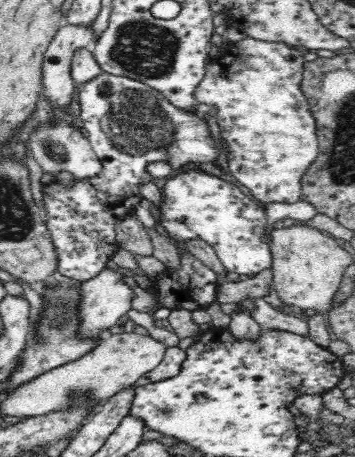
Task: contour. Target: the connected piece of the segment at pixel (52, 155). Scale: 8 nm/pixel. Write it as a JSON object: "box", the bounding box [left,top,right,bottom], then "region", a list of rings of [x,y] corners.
{"box":[30,120,103,179],"region":[[[59,120],[46,124],[41,130],[36,130],[30,137],[30,149],[45,173],[70,171],[77,179],[90,179],[98,176],[103,170],[102,162],[95,154],[89,138],[82,137],[74,127],[64,125]]]}

